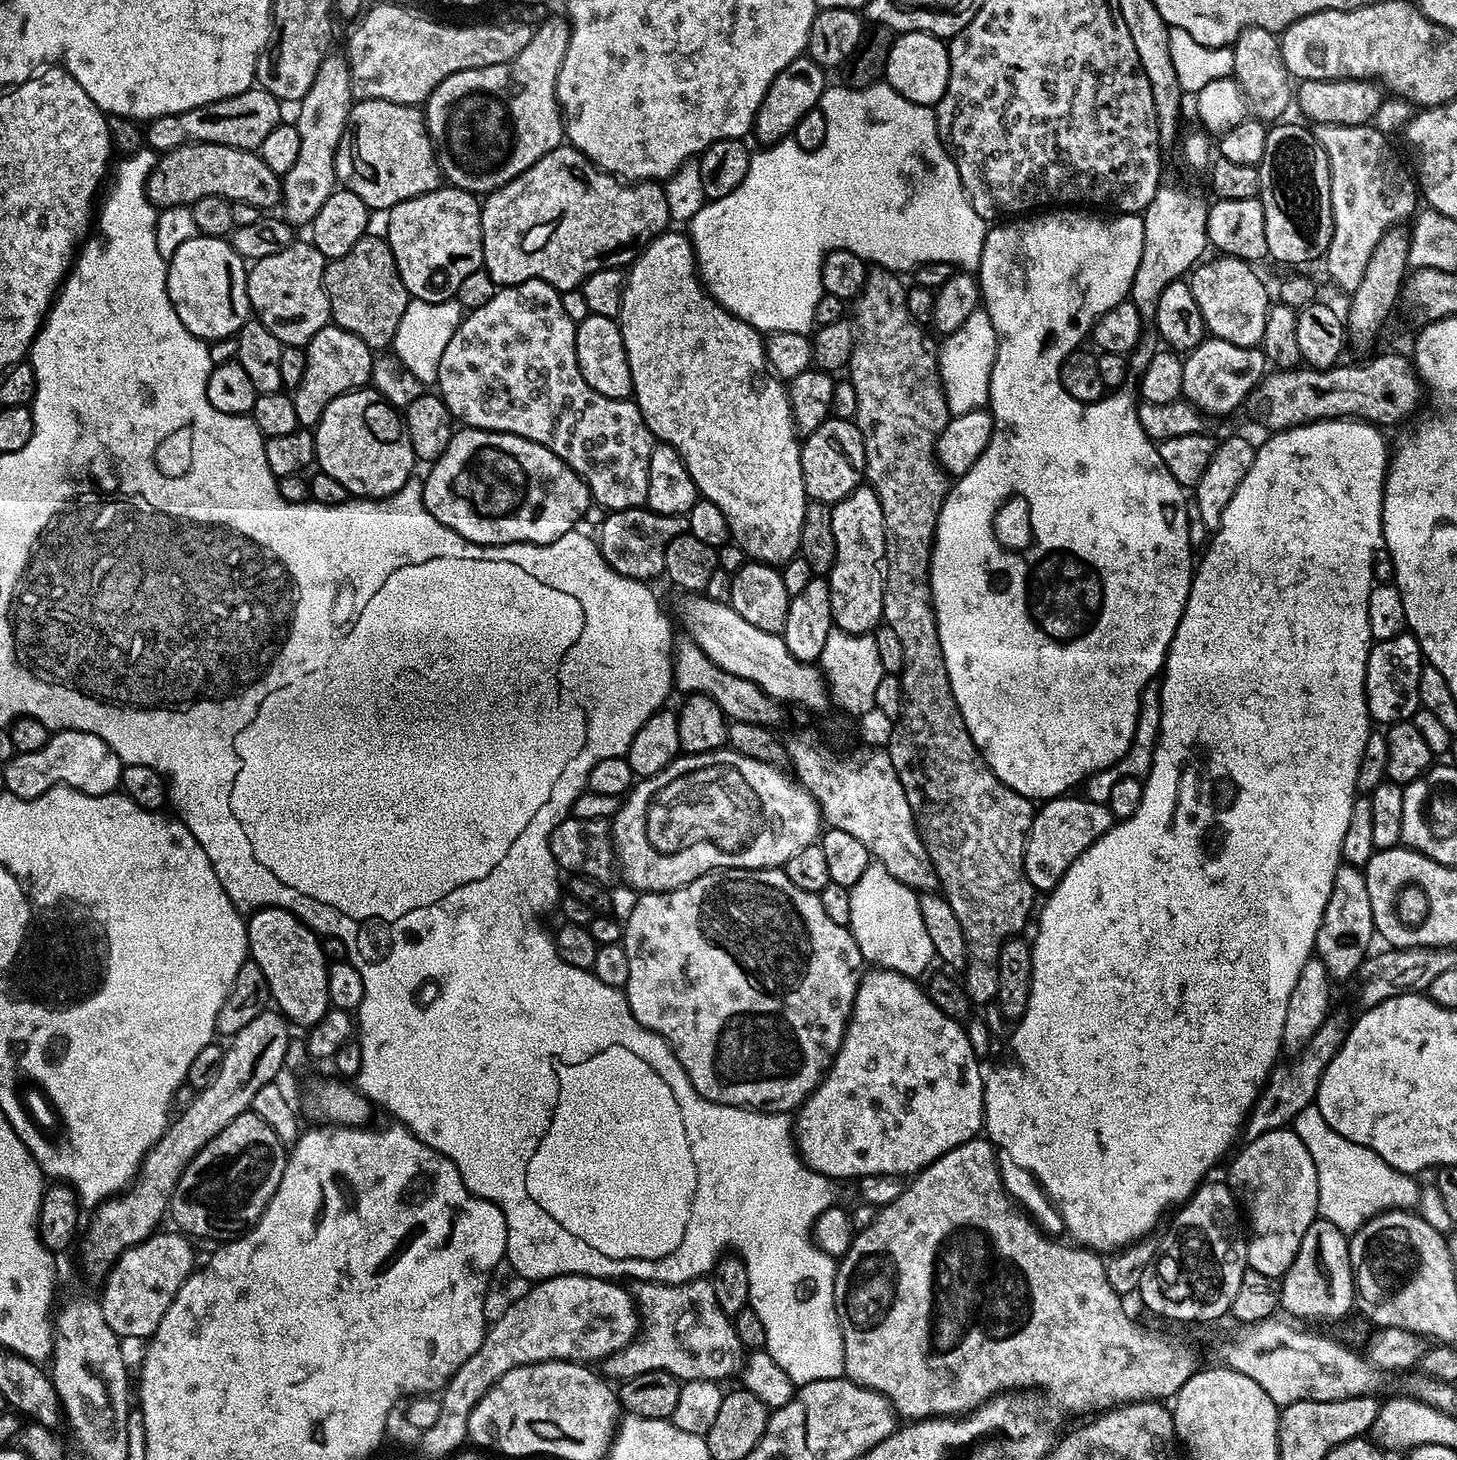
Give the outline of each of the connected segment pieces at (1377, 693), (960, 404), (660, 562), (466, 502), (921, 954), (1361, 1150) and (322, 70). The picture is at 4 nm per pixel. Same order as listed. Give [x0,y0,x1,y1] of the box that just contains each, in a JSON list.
[[1364,630,1426,726],[938,310,997,416],[598,506,688,582],[422,427,590,546],[847,863,933,978],[1290,1106,1421,1234],[281,52,354,227]]

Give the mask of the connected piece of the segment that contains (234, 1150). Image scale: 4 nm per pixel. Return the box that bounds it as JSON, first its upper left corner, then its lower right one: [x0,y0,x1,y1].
[170,1110,289,1242]

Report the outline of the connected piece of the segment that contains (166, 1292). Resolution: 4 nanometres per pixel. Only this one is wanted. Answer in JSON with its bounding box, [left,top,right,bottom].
[98,1231,194,1342]

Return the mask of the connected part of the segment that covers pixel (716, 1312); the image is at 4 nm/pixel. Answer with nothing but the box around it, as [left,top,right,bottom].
[602,1278,746,1382]

